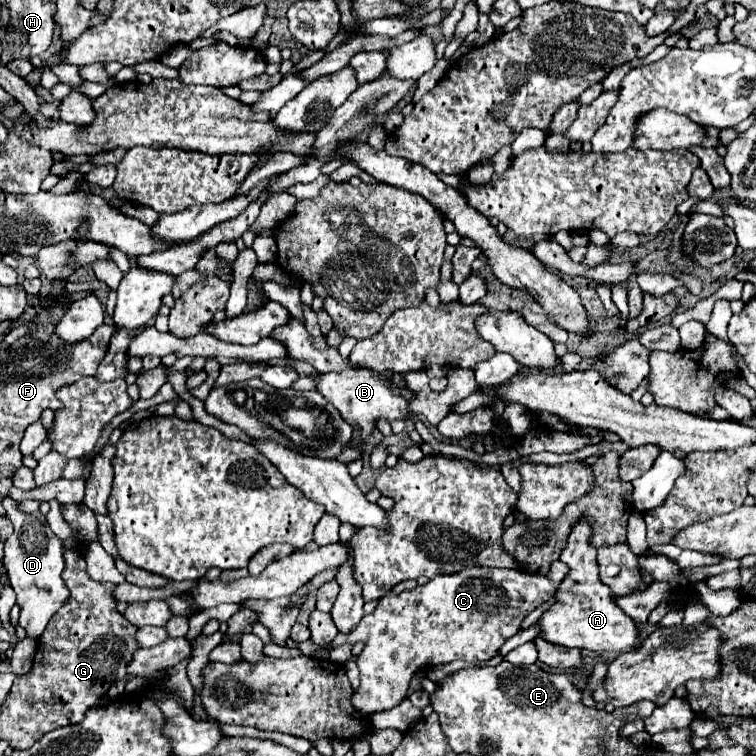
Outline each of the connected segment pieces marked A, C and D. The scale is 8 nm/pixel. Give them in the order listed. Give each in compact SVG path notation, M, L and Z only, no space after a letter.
M578 521L572 527L566 549L560 555L560 561L566 563L570 571L560 583L554 603L538 619L538 627L540 627L538 637L554 645L588 649L598 655L602 653L618 655L622 651L636 649L640 643L636 623L610 599L610 593L612 593L610 587L606 587L598 579L596 549L590 547L590 525L586 521Z
M468 567L458 575L440 575L426 585L394 595L386 593L374 613L364 615L362 623L350 633L338 633L334 647L342 643L364 641L366 647L358 655L360 687L350 703L362 715L392 709L402 703L410 681L418 669L462 659L466 663L492 659L506 639L520 631L524 617L536 607L550 601L556 585L538 573Z
M10 497L2 505L8 511L8 519L14 523L14 533L4 543L2 563L6 567L10 587L16 593L16 603L20 605L18 625L26 629L30 639L38 639L44 633L50 617L66 603L70 595L66 583L60 577L64 571L62 541L50 531L50 525L40 511L26 515L18 511L16 501L12 501Z

